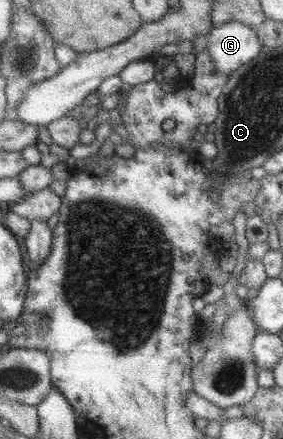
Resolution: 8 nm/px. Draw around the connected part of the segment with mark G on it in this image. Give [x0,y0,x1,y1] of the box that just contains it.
[205,22,260,76]

